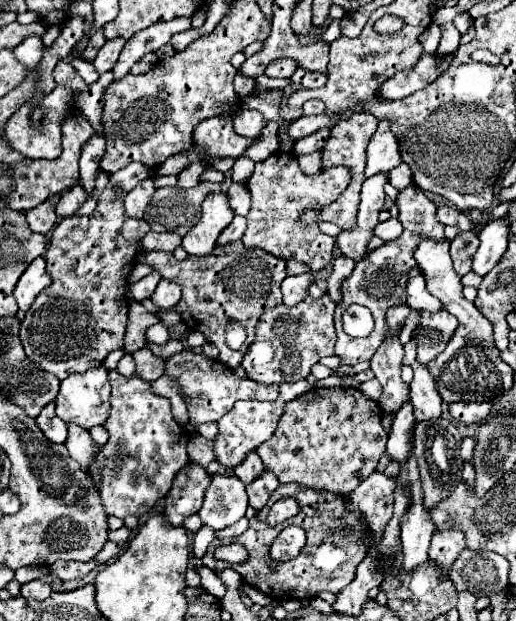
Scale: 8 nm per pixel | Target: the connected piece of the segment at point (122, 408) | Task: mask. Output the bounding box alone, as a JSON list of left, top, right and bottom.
[89,371,189,517]

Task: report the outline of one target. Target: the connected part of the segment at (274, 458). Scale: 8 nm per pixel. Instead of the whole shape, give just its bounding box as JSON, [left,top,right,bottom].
[257,389,387,497]

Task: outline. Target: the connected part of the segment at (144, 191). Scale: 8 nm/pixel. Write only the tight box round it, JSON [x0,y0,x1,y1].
[125,177,155,219]

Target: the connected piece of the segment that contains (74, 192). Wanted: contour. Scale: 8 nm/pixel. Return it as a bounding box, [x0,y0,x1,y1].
[57,185,87,217]

